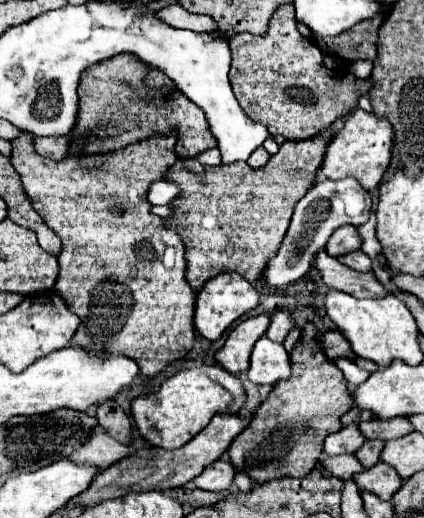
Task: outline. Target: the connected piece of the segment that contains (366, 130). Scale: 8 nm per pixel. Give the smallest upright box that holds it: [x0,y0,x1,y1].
[322,109,394,191]

